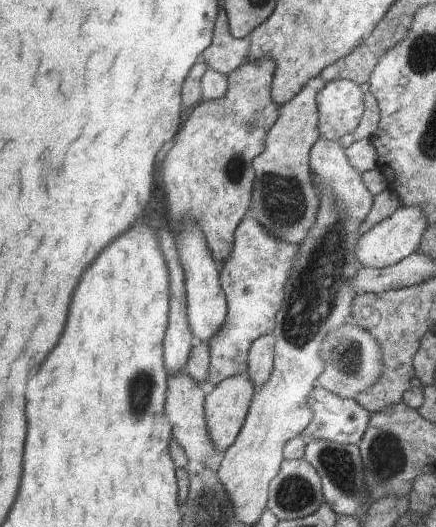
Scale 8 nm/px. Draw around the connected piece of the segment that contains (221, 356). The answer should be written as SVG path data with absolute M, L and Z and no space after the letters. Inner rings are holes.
M251 214L235 231L231 255L219 266L219 280L227 301L227 319L219 335L208 345L211 361L207 382L214 387L227 377L248 372L248 352L255 339L272 333L276 316L285 300L285 287L299 255L299 245L269 235Z

